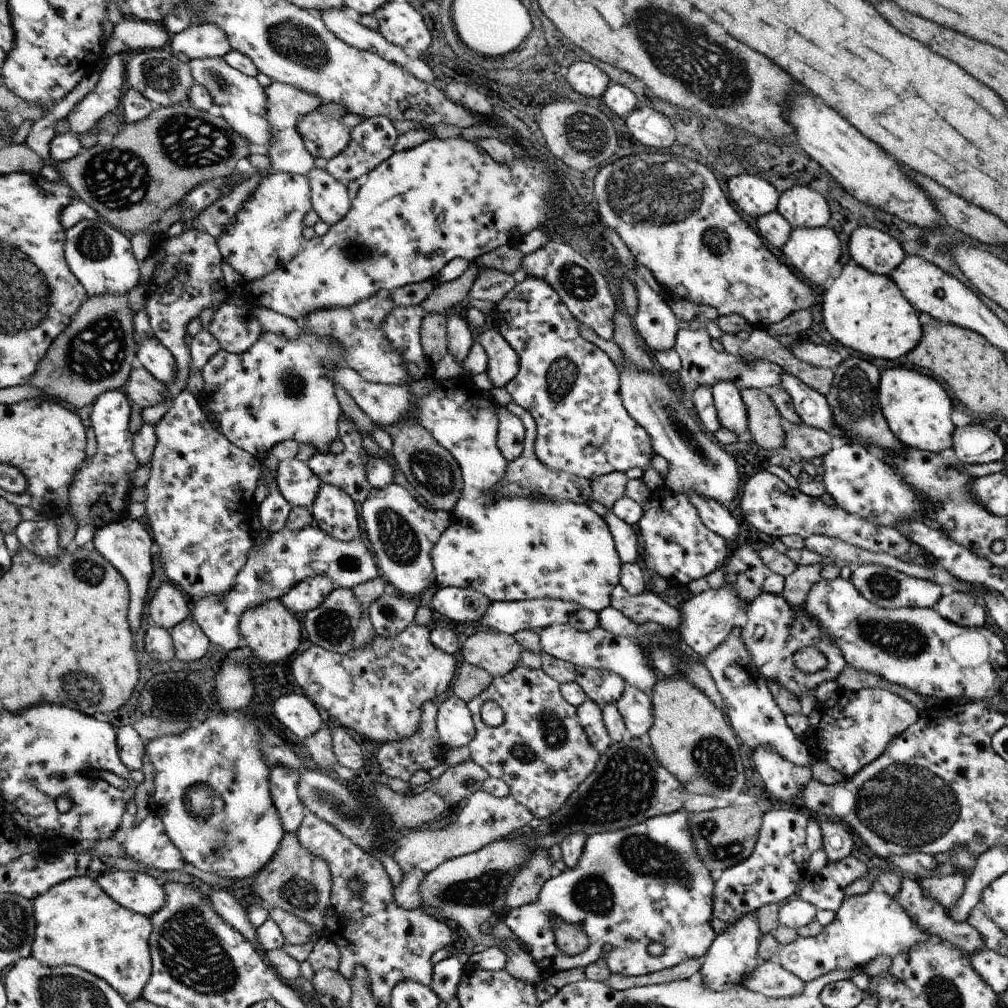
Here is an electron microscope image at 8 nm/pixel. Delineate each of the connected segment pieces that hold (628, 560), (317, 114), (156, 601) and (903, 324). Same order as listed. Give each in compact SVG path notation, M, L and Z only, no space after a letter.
M611 510L603 517L610 529L617 553L624 564L634 564L640 559L638 538L634 528L620 520Z
M317 109L308 116L302 116L296 130L300 132L306 150L313 157L326 160L339 155L352 140L350 130L342 122Z
M165 581L150 600L148 612L153 624L170 631L190 616L192 607L181 587Z
M849 262L837 278L827 283L822 298L824 302L818 310L826 330L844 346L864 354L869 360L898 360L914 350L922 338L920 314L889 275L874 274Z

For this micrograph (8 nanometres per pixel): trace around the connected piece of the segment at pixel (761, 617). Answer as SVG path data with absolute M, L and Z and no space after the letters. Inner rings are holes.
M762 591L744 608L744 611L748 622L744 628L740 629L740 632L742 632L742 642L752 658L754 666L767 681L778 682L778 686L790 690L790 694L794 694L798 700L802 698L802 694L812 693L822 682L836 680L846 668L847 662L844 660L838 644L834 642L834 638L830 638L818 626L818 622L814 618L810 618L810 614L804 610L804 606L795 612L790 608L790 604L786 602L784 596ZM806 648L820 650L826 656L828 666L814 674L804 674L802 670L798 670L794 664L794 654L796 654L796 650Z

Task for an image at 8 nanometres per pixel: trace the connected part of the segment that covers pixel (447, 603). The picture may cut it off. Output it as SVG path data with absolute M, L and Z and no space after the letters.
M438 587L431 603L431 611L447 616L454 622L473 624L480 622L493 602L474 589Z

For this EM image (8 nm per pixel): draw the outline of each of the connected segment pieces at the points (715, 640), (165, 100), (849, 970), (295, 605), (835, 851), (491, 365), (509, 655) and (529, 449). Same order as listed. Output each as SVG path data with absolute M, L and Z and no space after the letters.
M724 585L719 590L709 589L694 595L684 602L682 608L679 608L682 624L680 624L677 637L680 641L688 644L703 660L730 636L732 628L735 627L734 618L740 609L743 609L742 600L738 598L738 594L730 586Z
M169 47L141 50L126 54L126 87L141 92L157 108L166 108L170 104L189 104L190 93L196 80L193 78L189 63L184 63L170 52Z
M881 887L872 888L866 894L845 898L835 911L834 920L823 927L818 936L798 937L779 952L779 963L784 970L805 983L824 976L832 970L844 970L849 976L862 971L876 956L898 956L912 946L928 942L931 934L920 928Z
M326 575L310 576L302 582L297 582L279 598L282 603L294 614L304 615L314 610L326 600L326 597L337 587Z
M834 819L817 820L821 831L823 848L827 855L828 863L840 862L855 853L853 832L844 823L834 822Z
M496 327L477 332L474 337L475 342L481 344L486 351L488 357L486 374L492 380L494 388L505 387L516 378L521 367L515 350L507 344Z
M479 628L475 634L467 637L460 651L466 662L483 668L490 676L496 678L497 676L508 674L508 672L514 670L516 665L520 664L520 654L522 654L523 648L513 635L493 631L488 628Z
M510 402L507 406L508 410L517 416L525 428L525 440L523 451L518 458L508 461L506 476L493 487L494 496L502 496L502 498L518 498L518 496L546 496L552 502L554 500L570 500L574 504L585 504L588 506L592 502L592 481L590 479L579 477L567 472L558 472L550 470L548 466L544 466L542 462L538 462L536 454L534 454L534 445L537 436L537 426L534 417L524 410L520 405Z

